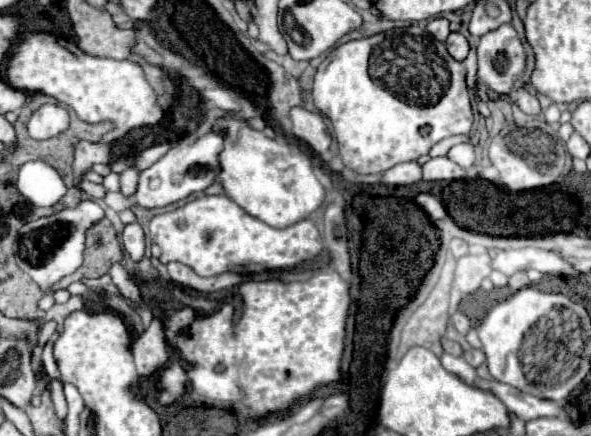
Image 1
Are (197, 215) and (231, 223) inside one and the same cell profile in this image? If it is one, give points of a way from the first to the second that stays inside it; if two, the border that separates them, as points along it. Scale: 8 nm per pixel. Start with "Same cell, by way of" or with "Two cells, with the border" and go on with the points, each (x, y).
Same cell, by way of (214, 219)

